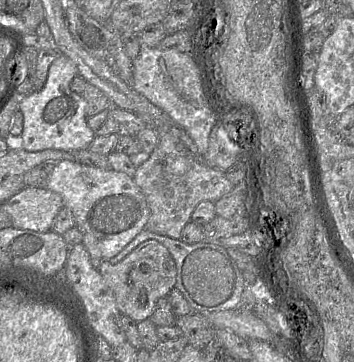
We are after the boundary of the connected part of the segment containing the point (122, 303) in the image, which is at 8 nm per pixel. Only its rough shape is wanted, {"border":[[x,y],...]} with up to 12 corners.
{"border":[[155,240],[98,270],[121,315],[149,319],[176,283]]}

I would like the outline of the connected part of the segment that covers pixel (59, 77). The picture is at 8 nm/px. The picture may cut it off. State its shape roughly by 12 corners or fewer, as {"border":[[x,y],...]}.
{"border":[[61,55],[40,91],[19,96],[29,152],[86,150],[87,102]]}

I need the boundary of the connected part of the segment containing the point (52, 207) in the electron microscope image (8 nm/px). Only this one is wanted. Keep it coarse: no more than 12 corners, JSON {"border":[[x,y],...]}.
{"border":[[26,186],[1,206],[12,227],[51,231],[63,199]]}

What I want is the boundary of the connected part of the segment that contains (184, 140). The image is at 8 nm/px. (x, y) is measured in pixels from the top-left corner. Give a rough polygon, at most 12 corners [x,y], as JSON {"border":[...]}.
{"border":[[156,126],[134,181],[145,229],[180,239],[202,201],[234,185],[209,167],[186,131]]}

